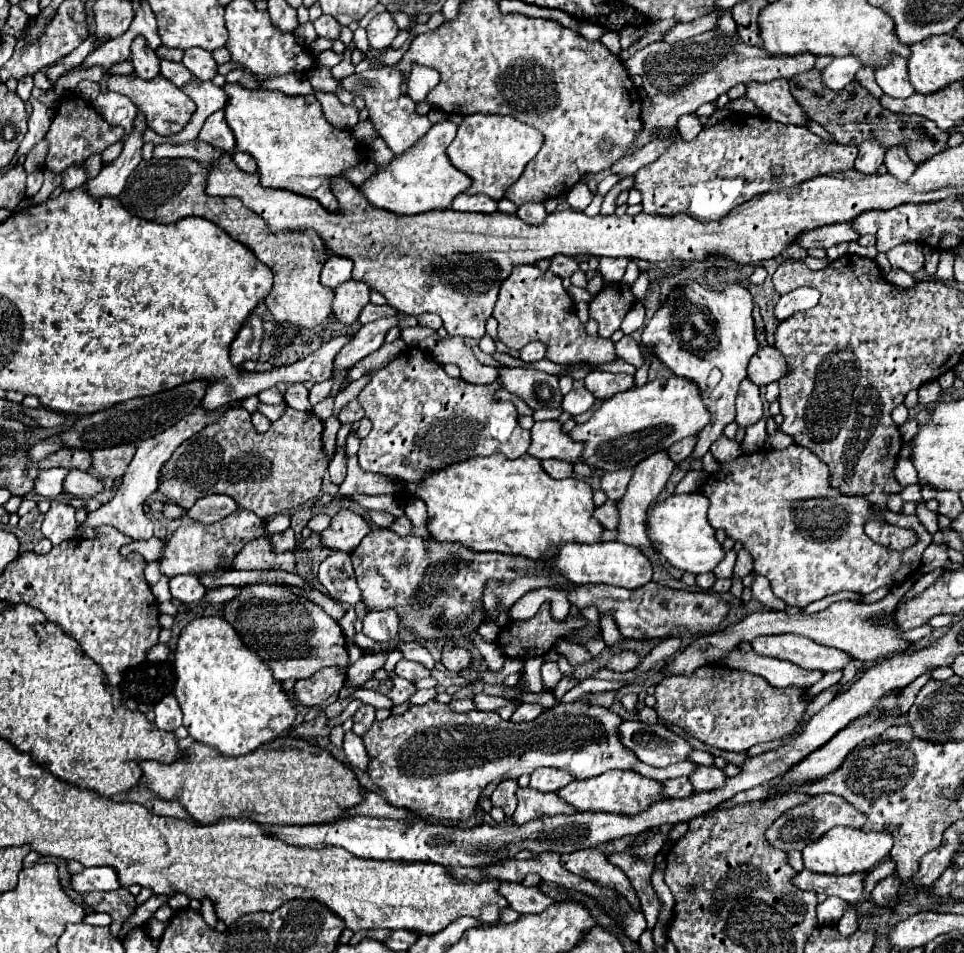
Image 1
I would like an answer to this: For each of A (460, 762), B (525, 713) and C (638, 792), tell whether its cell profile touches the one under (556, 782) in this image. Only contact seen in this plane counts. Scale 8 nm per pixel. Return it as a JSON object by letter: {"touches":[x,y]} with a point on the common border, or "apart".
{"A":{"touches":[554,767]},"B":"apart","C":{"touches":[564,785]}}

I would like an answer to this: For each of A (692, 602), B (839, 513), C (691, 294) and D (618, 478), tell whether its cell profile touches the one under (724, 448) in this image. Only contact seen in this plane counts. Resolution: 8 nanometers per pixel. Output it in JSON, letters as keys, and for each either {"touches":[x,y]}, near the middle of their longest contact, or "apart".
{"A":"apart","B":{"touches":[731,459]},"C":{"touches":[713,441]},"D":"apart"}

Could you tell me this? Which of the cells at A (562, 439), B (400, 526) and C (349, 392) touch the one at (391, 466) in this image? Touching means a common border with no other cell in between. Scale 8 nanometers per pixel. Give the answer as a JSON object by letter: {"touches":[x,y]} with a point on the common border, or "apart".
{"A":{"touches":[529,441]},"B":"apart","C":{"touches":[364,386]}}

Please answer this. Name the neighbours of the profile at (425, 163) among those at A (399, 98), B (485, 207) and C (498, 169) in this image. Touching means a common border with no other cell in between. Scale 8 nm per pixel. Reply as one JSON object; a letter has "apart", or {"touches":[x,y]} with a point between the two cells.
{"A":{"touches":[416,143]},"B":{"touches":[454,199]},"C":{"touches":[454,165]}}

